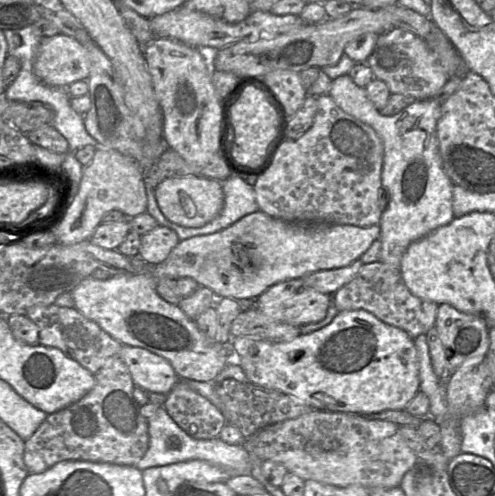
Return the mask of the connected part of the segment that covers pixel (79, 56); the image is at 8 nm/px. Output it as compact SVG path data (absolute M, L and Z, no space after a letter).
M59 33L43 37L33 71L43 83L67 88L73 82L88 80L90 60L85 47L79 41Z

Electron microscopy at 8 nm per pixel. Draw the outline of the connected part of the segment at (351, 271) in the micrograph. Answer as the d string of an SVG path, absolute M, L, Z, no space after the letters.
M358 259L346 267L320 270L297 279L302 279L305 285L332 296L356 276L363 264Z

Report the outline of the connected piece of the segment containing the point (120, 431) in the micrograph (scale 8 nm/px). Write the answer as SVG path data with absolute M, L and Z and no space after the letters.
M120 357L110 359L95 374L94 387L79 401L47 416L45 421L24 442L24 463L29 474L40 474L61 461L89 461L119 465L135 464L145 455L149 446L148 419L140 413L134 399L135 384Z

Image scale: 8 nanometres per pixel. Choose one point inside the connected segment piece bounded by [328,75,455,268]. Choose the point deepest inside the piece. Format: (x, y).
(419, 193)

